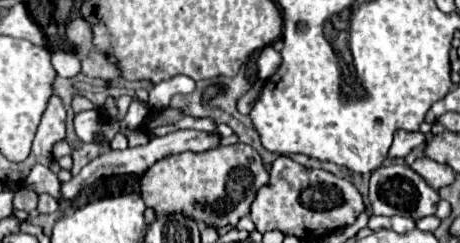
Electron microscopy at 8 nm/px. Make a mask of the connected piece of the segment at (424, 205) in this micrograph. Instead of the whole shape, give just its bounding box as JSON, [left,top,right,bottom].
[369,166,439,220]

